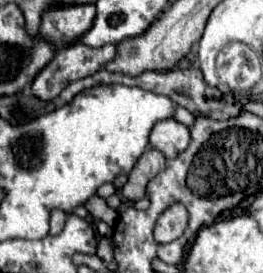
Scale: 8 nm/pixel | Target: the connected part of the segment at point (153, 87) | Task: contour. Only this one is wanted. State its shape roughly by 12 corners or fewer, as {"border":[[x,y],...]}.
{"border":[[99,69],[69,83],[61,103],[111,83],[163,93],[193,115],[229,119],[241,103],[205,83],[199,69]]}

